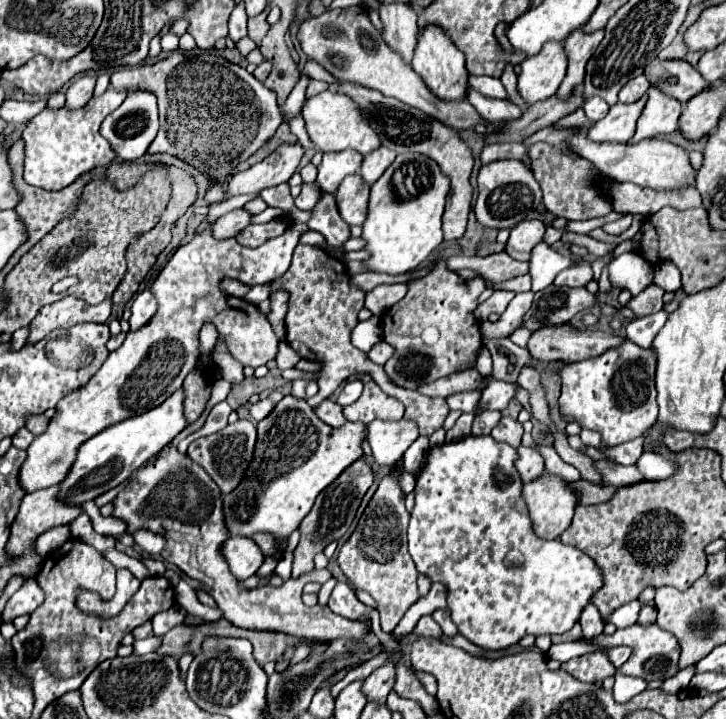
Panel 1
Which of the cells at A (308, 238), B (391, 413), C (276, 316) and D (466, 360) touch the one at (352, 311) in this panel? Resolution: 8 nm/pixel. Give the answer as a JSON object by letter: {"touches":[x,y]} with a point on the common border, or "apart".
{"A":{"touches":[312,245]},"B":{"touches":[391,395]},"C":{"touches":[286,309]},"D":{"touches":[395,384]}}

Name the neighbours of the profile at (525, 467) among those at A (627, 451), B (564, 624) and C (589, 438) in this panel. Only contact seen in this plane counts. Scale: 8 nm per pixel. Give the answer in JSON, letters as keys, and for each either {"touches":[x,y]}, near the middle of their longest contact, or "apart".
{"A":"apart","B":{"touches":[516,467]},"C":"apart"}

